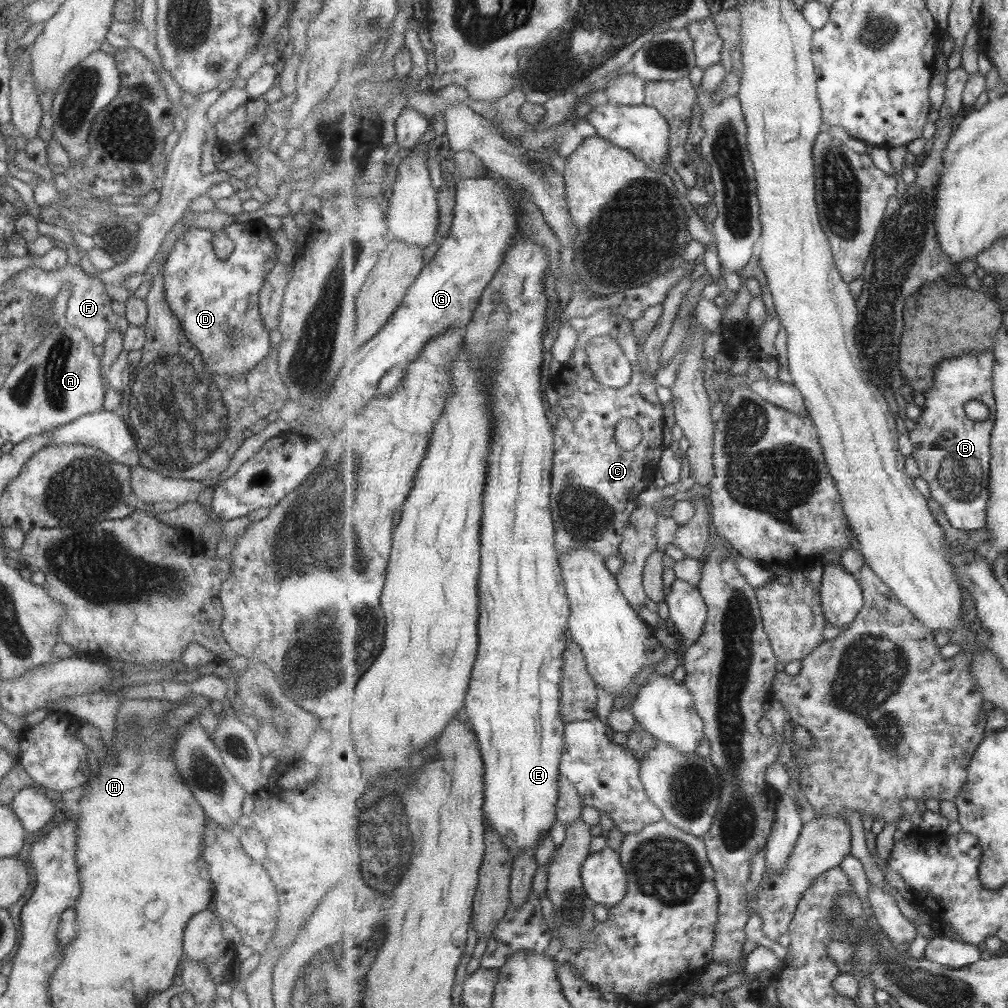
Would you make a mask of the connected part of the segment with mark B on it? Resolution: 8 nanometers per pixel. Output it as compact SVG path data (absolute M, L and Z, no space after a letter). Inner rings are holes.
M987 349L958 357L951 357L936 364L934 383L924 393L925 404L916 426L910 431L914 449L911 456L917 462L922 477L931 489L932 497L941 503L951 524L963 531L981 531L986 528L987 503L991 497L991 438L997 422L997 403L994 397L995 351ZM980 400L991 409L991 416L985 421L973 421L965 416L965 403Z

